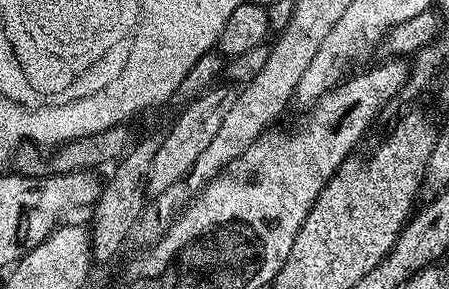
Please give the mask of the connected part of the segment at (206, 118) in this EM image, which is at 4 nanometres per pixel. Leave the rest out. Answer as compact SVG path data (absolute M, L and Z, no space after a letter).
M224 85L213 86L192 102L188 102L182 107L183 115L175 123L170 123L168 138L165 140L165 144L158 149L157 156L153 156L153 168L147 174L148 195L158 196L169 188L180 185L191 173L193 164L197 164L197 157L201 156L206 148L209 148L210 141L217 136L226 113L236 103L238 91L230 85Z

